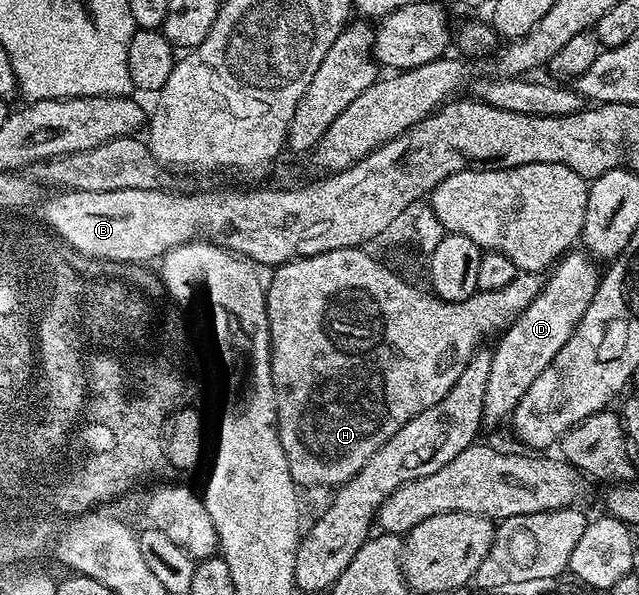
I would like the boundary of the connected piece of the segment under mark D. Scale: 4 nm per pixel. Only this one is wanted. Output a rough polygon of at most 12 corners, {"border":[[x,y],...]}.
{"border":[[566,253],[494,345],[482,427],[505,421],[583,318],[601,274]]}

